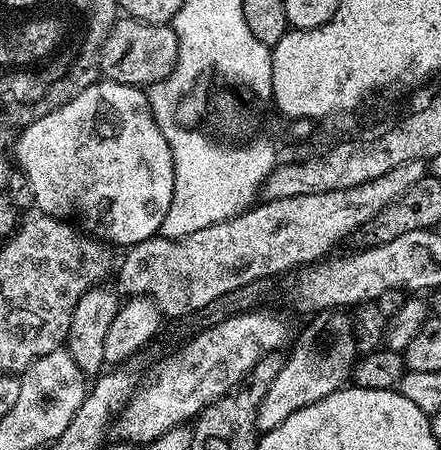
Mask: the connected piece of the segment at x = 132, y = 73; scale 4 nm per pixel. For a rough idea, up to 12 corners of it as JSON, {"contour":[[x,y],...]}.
{"contour":[[122,16],[100,70],[147,88],[178,62],[173,25]]}

